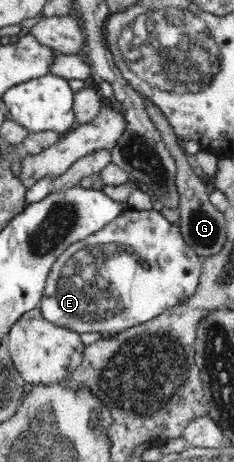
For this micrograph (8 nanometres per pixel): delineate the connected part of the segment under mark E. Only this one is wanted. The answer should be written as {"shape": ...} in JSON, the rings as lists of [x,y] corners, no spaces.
{"shape":[[[128,208],[124,212],[119,213],[113,221],[109,221],[105,227],[102,227],[97,233],[86,237],[83,241],[78,241],[70,245],[51,266],[51,271],[46,279],[43,297],[39,303],[39,310],[45,319],[53,322],[57,326],[73,330],[79,336],[85,333],[99,333],[100,335],[110,335],[123,333],[127,328],[134,325],[145,323],[154,317],[161,315],[165,310],[177,305],[188,297],[191,297],[197,289],[199,283],[199,275],[201,271],[202,258],[195,253],[195,250],[184,240],[181,235],[180,227],[177,223],[169,222],[160,211],[137,211]]]}

